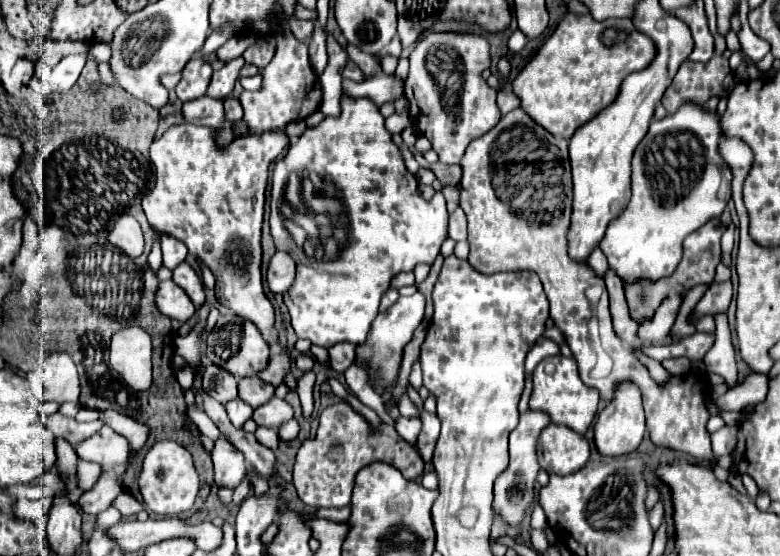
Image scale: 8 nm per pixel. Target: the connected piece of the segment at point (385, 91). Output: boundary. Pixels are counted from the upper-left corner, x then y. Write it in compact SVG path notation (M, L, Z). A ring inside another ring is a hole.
M378 75L378 77L366 79L364 83L354 83L350 79L344 79L342 81L342 91L344 91L344 95L348 95L352 99L368 97L376 105L382 105L386 101L398 99L404 93L404 85L402 85L402 79L398 79L398 77Z

